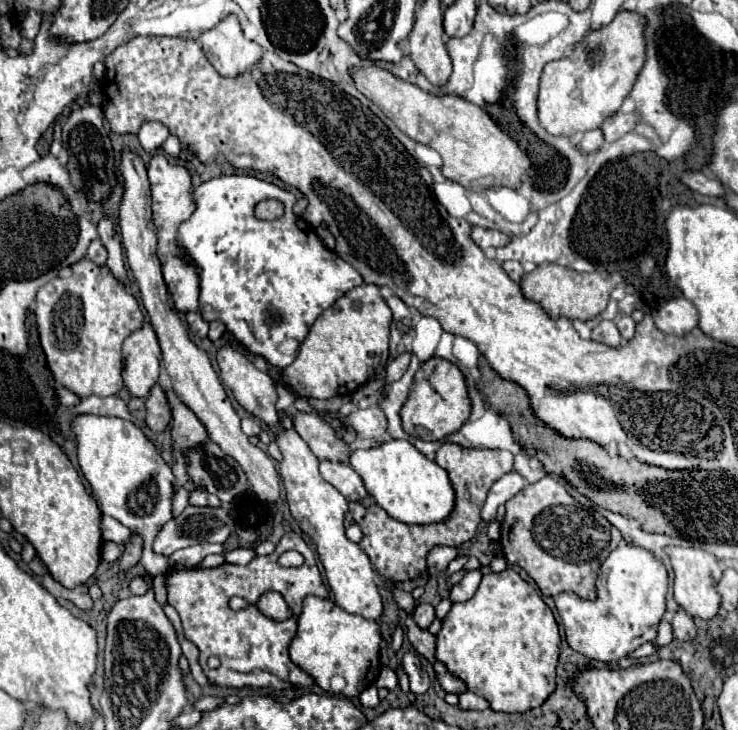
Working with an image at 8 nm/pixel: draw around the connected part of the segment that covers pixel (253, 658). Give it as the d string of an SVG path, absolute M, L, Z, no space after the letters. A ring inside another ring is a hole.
M287 532L277 544L275 552L269 556L255 556L247 566L223 564L217 568L179 568L167 576L167 594L169 604L179 612L185 638L197 644L201 650L199 662L205 676L219 686L225 688L273 688L283 690L287 686L309 688L315 680L301 670L289 658L289 644L297 632L297 618L303 610L303 598L313 594L319 598L329 598L325 584L321 582L321 574L315 564L315 556L311 548L303 542L303 538L295 532ZM287 550L297 550L305 556L305 564L301 568L283 568L279 566L279 556ZM267 590L275 590L283 594L293 616L285 622L275 622L265 618L255 602ZM233 596L241 596L249 602L245 610L233 612L229 608L229 600ZM217 656L221 666L211 670L207 666L207 658Z

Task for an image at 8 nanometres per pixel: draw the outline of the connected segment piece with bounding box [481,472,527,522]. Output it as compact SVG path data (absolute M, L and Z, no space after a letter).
M509 472L509 474L505 474L503 478L499 478L499 480L491 486L491 490L489 490L489 494L487 494L487 500L485 500L483 508L481 508L481 518L483 518L485 522L495 520L497 508L499 508L501 504L505 504L509 498L513 498L513 496L515 496L519 490L523 490L525 486L527 486L527 482L525 482L517 472Z

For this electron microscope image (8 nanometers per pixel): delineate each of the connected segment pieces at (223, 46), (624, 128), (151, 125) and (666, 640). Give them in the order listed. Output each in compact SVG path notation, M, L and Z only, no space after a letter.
M235 14L225 16L215 28L199 36L199 44L207 54L207 60L221 76L235 78L261 60L263 48L243 38L239 20Z
M617 112L609 120L603 122L601 132L603 132L603 136L605 136L607 142L615 142L621 136L625 136L627 132L631 132L635 128L635 124L637 124L637 114L635 112L633 114L621 114L621 112Z
M145 122L139 130L139 142L147 154L155 154L163 148L169 130L159 122Z
M661 620L661 622L659 622L659 634L657 634L657 638L655 638L655 644L657 644L657 646L667 646L667 644L671 644L671 640L673 640L671 624L669 624L667 620Z

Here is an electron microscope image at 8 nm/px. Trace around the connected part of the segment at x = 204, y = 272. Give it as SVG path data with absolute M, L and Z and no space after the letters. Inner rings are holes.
M243 174L219 176L197 186L193 202L193 214L179 226L177 246L183 250L183 258L199 272L199 312L203 320L223 322L227 332L251 354L263 356L271 366L283 370L297 358L297 348L317 316L331 308L345 292L363 284L361 274L329 250L311 224L293 214L295 196L271 182ZM269 198L283 202L283 216L271 222L255 218L255 206Z

